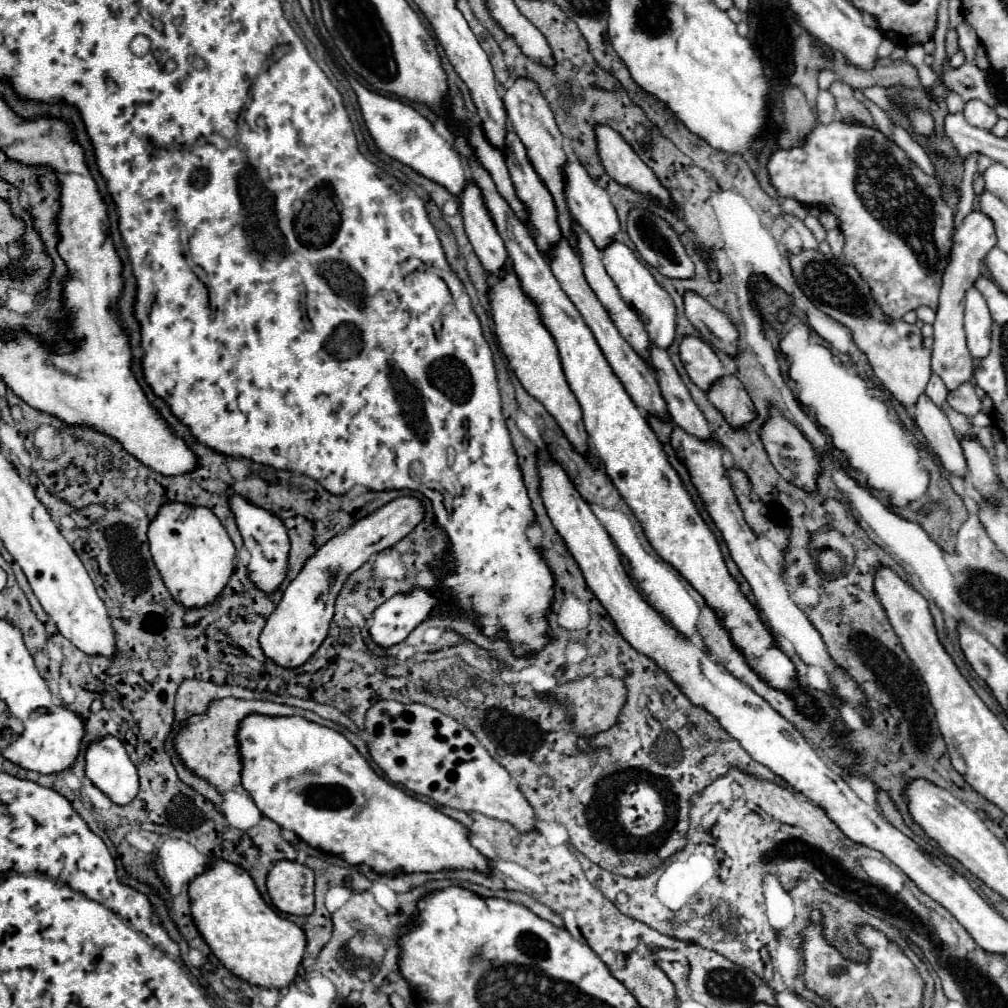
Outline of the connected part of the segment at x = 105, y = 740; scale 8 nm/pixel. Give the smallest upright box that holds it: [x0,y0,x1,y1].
[86,735,138,805]

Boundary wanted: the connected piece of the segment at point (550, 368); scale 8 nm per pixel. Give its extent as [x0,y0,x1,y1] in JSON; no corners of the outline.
[488,263,590,457]

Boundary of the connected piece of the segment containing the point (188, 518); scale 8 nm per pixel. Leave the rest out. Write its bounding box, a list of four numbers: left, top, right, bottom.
[148,501,234,609]

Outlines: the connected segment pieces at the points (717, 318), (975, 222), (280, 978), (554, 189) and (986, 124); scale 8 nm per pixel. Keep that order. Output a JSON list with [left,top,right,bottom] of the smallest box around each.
[[684,293,738,357],[932,211,996,391],[188,859,306,989],[502,79,574,249],[964,99,1000,131]]

